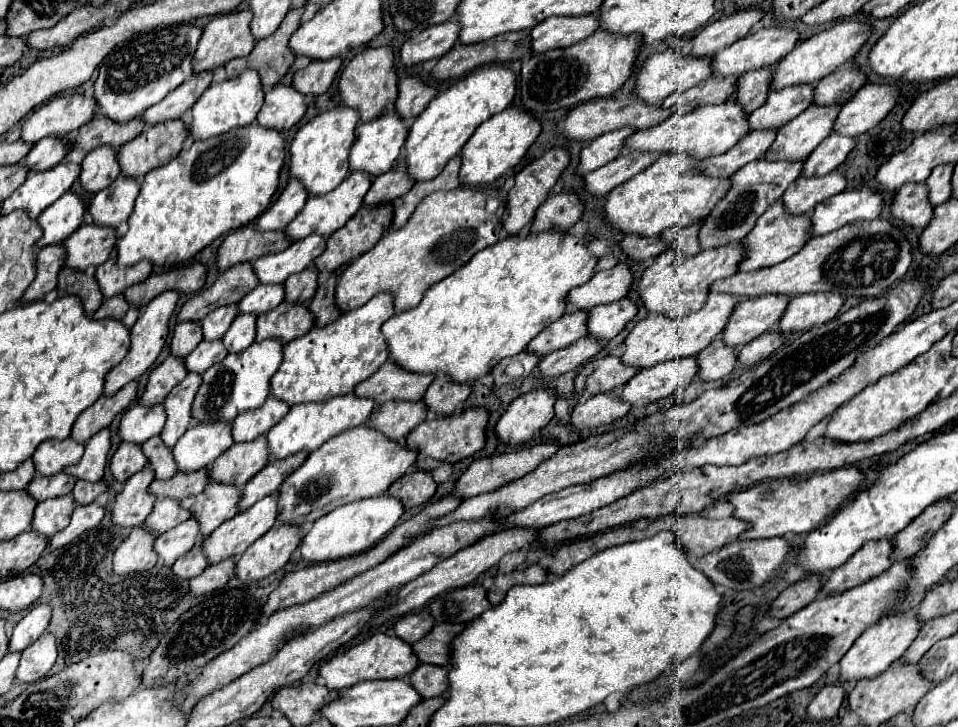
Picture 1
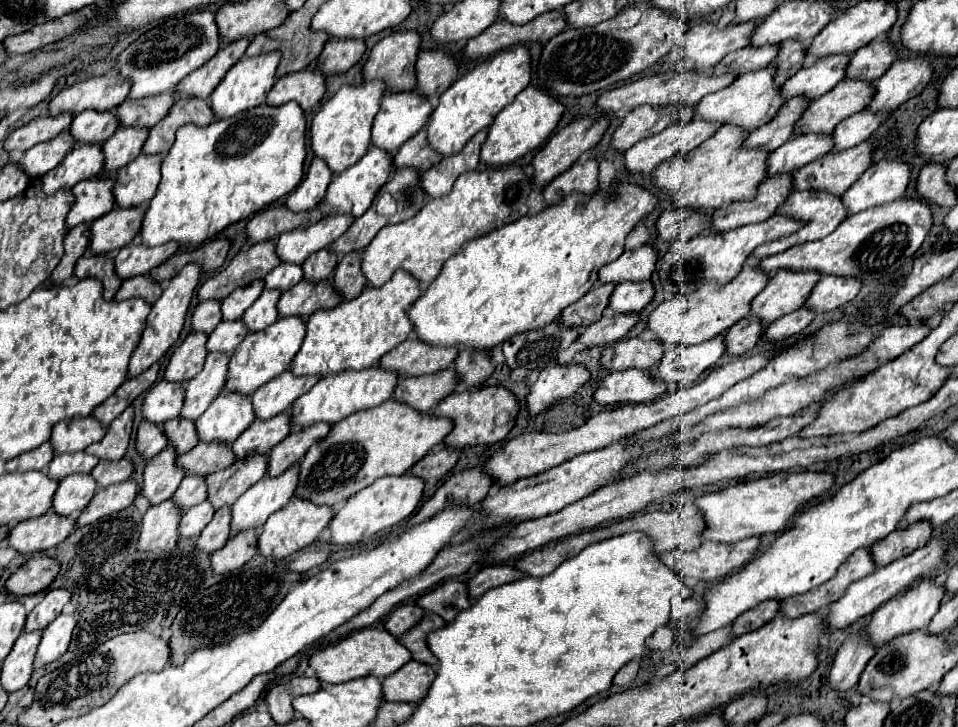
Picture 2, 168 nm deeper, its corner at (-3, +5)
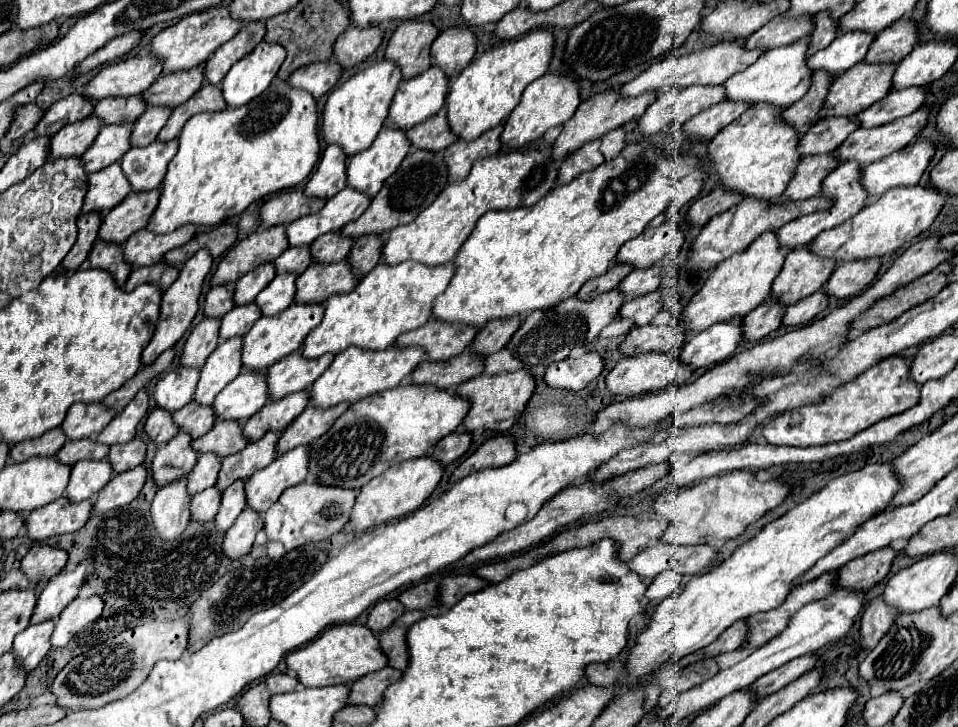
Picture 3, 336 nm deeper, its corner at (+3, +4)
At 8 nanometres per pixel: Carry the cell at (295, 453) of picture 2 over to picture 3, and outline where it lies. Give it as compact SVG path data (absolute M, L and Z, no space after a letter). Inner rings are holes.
M337 405L337 409L325 409L325 413L317 413L317 409L305 409L279 437L277 453L285 453L297 445L307 445L319 439L323 433L331 429L335 419L343 415L349 405Z

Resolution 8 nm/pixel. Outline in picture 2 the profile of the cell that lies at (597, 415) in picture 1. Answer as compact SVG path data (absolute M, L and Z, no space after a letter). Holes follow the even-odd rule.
M621 370L611 372L595 390L593 400L601 406L623 406L641 404L659 398L667 390L667 384L653 382L647 372L641 370Z

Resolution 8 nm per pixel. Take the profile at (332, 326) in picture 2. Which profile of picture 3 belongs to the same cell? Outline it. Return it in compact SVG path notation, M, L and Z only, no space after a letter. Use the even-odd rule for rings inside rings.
M407 261L407 263L399 263L399 265L379 263L373 271L369 271L359 281L359 285L353 291L337 293L337 295L329 297L325 301L325 317L323 317L321 325L315 327L309 333L309 337L305 339L303 355L309 357L309 359L321 357L323 353L339 355L349 345L359 345L363 349L387 349L387 347L391 347L401 333L413 331L413 329L417 329L417 327L421 327L429 321L431 303L435 301L435 297L439 293L445 291L445 287L449 285L453 273L455 273L453 261L449 261L447 265L437 265L437 267L429 267L429 265L423 265L423 263L417 263L417 261Z

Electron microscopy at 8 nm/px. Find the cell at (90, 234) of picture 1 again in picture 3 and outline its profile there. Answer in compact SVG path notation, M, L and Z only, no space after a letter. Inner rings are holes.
M151 189L145 193L129 193L113 211L103 217L99 239L125 243L135 231L147 227L153 209L157 207L161 189Z

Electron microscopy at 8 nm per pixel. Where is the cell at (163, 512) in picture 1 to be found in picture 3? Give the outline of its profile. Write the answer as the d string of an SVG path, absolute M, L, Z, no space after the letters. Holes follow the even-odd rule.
M201 453L197 465L187 475L187 489L189 489L189 493L195 495L195 493L215 485L219 469L221 469L221 461L217 461L217 457L213 457L213 453Z

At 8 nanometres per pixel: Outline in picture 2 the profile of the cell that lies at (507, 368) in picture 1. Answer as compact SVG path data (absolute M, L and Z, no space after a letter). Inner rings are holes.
M559 322L547 324L543 330L525 332L519 336L513 336L511 340L503 342L503 354L507 358L507 366L513 368L547 368L555 364L555 354L559 350L569 348L579 336L577 328L561 328Z

